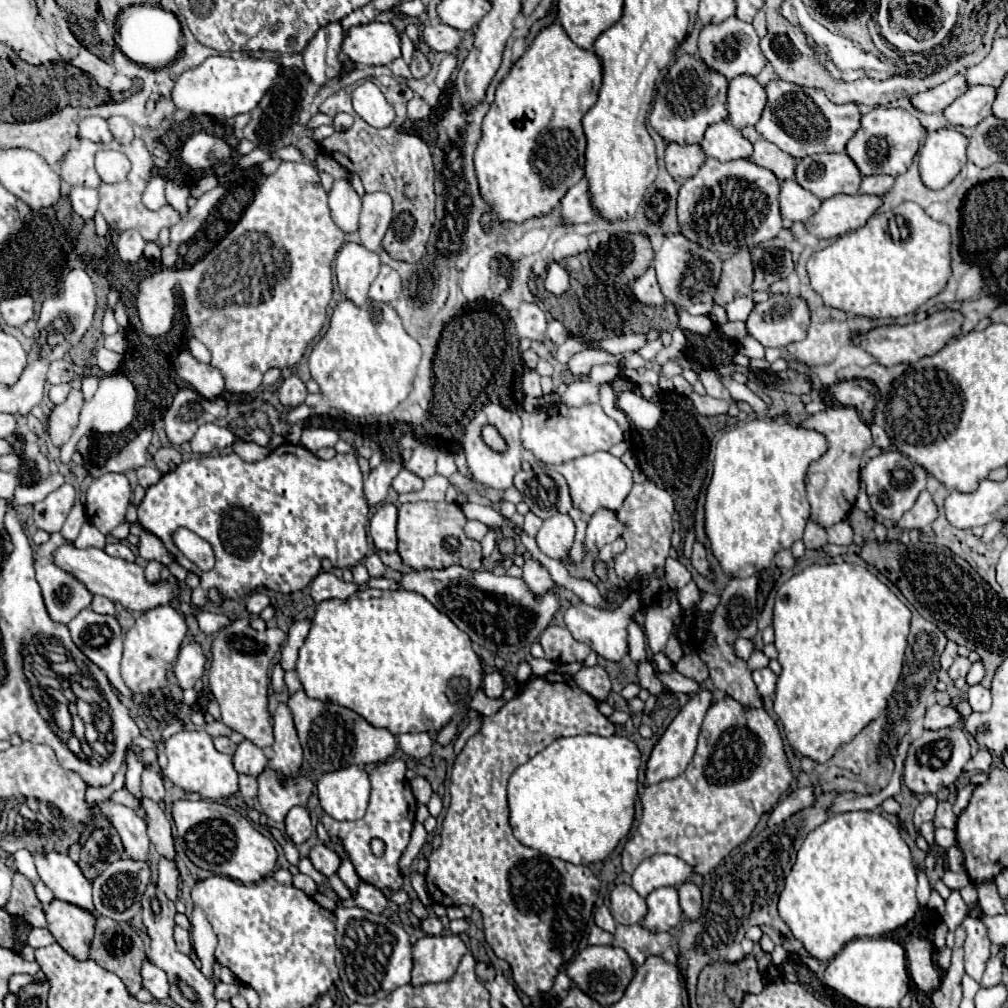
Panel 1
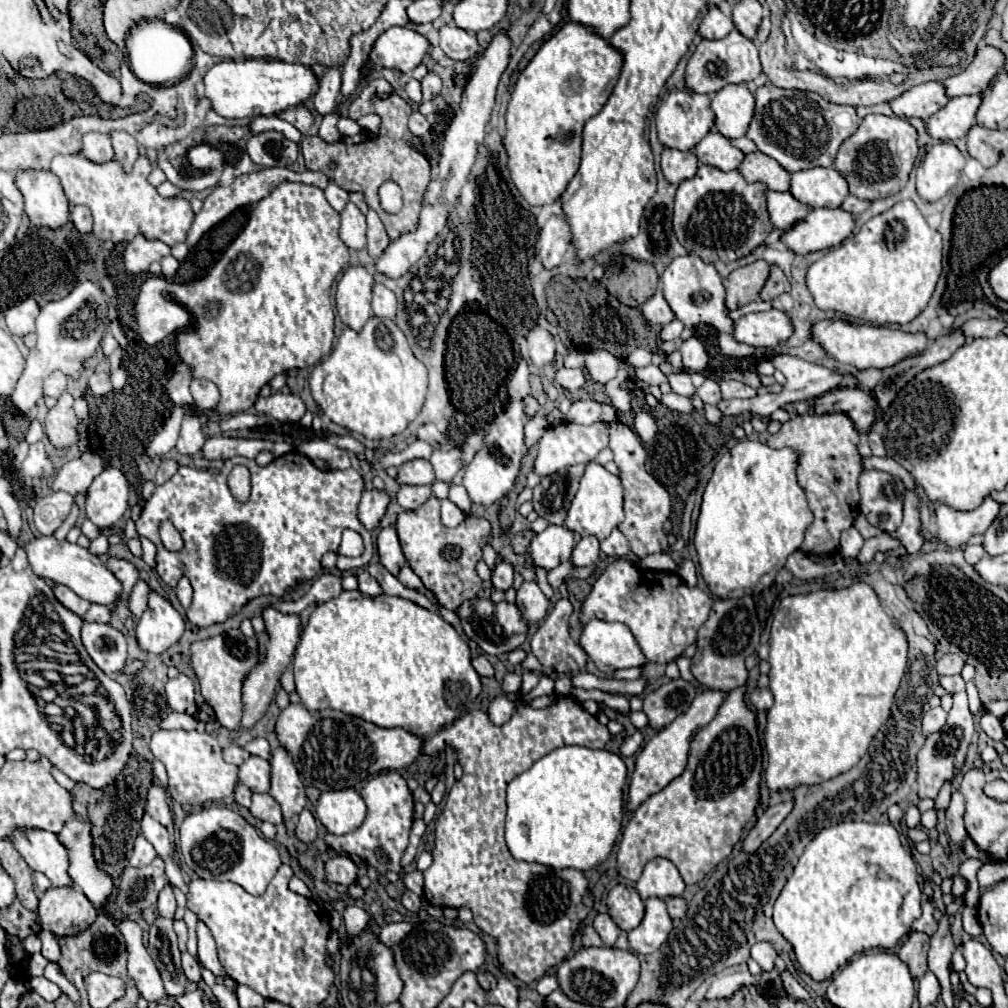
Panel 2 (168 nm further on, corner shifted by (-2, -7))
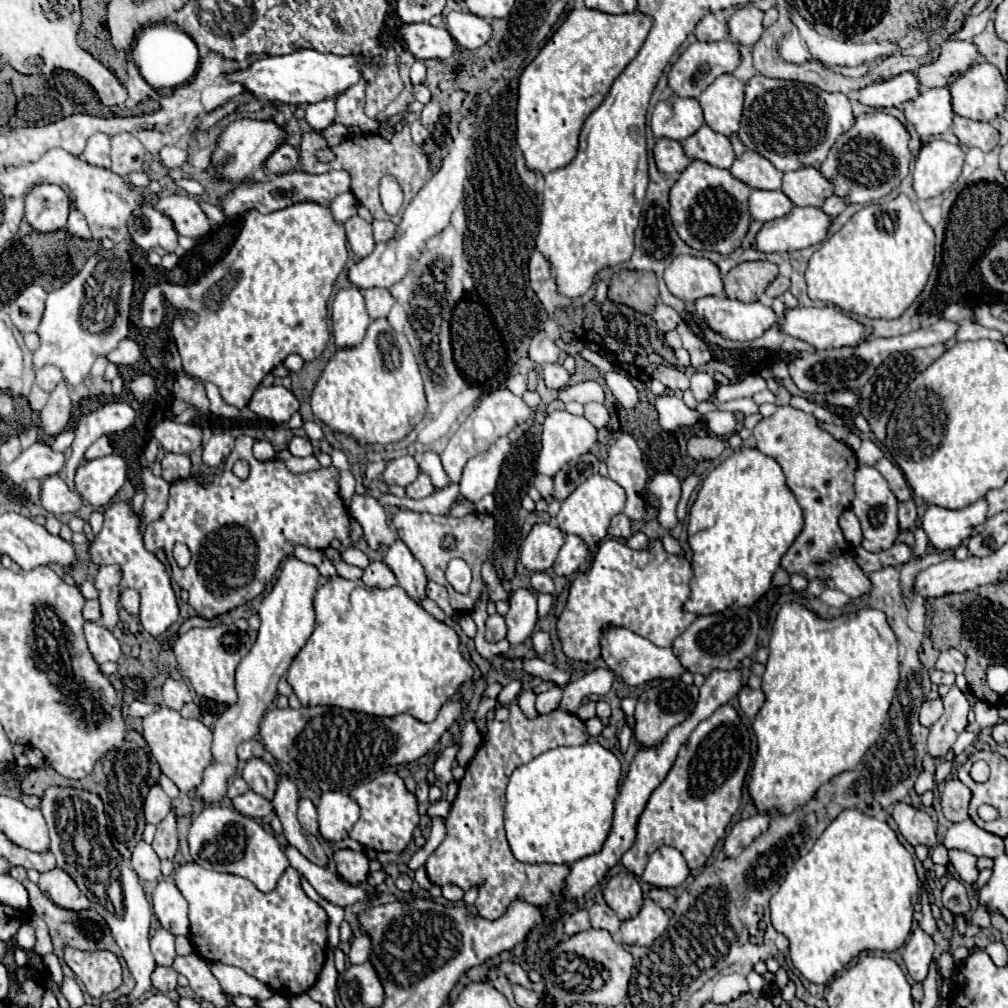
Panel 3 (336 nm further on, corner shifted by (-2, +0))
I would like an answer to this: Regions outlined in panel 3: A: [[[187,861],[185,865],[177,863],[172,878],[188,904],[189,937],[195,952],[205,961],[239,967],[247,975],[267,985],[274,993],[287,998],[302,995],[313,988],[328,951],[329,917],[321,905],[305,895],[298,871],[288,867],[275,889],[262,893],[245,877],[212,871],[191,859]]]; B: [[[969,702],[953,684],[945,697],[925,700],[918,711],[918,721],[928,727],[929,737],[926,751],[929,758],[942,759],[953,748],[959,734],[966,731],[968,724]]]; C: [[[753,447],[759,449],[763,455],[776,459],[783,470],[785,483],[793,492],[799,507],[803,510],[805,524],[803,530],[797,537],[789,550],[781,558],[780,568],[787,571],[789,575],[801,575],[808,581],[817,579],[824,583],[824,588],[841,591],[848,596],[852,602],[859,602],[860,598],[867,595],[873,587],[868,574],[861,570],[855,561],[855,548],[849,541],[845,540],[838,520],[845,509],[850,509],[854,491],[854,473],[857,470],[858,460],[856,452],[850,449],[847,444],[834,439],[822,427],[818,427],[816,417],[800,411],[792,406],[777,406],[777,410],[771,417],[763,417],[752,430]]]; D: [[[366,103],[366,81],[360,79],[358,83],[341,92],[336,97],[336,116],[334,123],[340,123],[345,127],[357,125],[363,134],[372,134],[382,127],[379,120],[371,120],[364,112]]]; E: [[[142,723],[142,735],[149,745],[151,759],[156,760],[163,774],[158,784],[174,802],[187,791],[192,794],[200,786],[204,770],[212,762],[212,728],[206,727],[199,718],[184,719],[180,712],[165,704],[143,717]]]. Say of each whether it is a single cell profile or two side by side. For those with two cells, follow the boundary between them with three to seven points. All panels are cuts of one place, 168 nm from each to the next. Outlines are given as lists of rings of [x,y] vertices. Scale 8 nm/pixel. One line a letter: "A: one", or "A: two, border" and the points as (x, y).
A: one
B: two, border (942, 698), (943, 711), (937, 720), (928, 727)
C: one
D: one
E: two, border (163, 775), (178, 788), (181, 795)

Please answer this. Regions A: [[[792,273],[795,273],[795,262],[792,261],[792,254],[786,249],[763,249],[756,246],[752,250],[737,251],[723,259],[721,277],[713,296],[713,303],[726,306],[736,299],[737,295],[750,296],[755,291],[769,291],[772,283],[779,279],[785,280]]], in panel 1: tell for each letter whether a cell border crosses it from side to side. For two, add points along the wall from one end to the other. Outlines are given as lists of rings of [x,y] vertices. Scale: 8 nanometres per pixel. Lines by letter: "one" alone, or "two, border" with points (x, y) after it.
A: two, border (750, 250), (753, 266), (752, 291)

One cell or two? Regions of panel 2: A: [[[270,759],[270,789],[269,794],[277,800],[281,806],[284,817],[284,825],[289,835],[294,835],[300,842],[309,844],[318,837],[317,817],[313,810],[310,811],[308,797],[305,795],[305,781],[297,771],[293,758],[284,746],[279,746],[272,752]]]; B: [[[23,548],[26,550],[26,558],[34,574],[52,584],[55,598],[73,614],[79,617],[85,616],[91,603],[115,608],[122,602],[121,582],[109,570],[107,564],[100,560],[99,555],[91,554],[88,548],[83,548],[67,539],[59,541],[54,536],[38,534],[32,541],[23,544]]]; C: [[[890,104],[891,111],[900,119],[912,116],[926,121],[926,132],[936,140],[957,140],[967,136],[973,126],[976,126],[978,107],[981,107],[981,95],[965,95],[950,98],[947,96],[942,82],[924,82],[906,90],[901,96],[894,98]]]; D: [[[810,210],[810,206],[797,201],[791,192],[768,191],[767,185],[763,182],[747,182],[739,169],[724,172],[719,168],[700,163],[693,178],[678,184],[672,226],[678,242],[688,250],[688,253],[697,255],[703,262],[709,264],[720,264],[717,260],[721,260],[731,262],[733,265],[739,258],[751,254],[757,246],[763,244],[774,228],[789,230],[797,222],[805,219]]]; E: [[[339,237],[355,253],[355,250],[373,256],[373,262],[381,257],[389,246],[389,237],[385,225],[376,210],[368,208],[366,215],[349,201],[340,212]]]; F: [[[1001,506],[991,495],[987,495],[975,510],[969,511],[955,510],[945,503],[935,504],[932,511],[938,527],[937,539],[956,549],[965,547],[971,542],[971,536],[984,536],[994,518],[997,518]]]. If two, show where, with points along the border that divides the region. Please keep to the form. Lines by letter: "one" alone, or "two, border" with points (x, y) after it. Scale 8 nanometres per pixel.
A: two, border (307, 807), (297, 817), (293, 829), (294, 834)
B: two, border (52, 584), (60, 583), (66, 585), (90, 603)
C: two, border (950, 98), (938, 109), (926, 121)
D: two, border (767, 190), (765, 205), (769, 221), (774, 227)
E: two, border (366, 215), (366, 244), (364, 250)
F: one

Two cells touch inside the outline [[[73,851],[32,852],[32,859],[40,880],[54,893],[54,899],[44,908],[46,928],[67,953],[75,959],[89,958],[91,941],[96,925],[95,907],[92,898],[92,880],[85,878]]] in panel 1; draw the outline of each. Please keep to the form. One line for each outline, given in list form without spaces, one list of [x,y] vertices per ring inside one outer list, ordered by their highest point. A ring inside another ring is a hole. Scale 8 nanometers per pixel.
[[[73,851],[32,852],[40,880],[51,889],[54,898],[73,903],[95,913],[92,880],[85,878]]]
[[[57,898],[48,903],[44,914],[46,928],[53,935],[55,942],[75,959],[88,959],[96,914]]]

